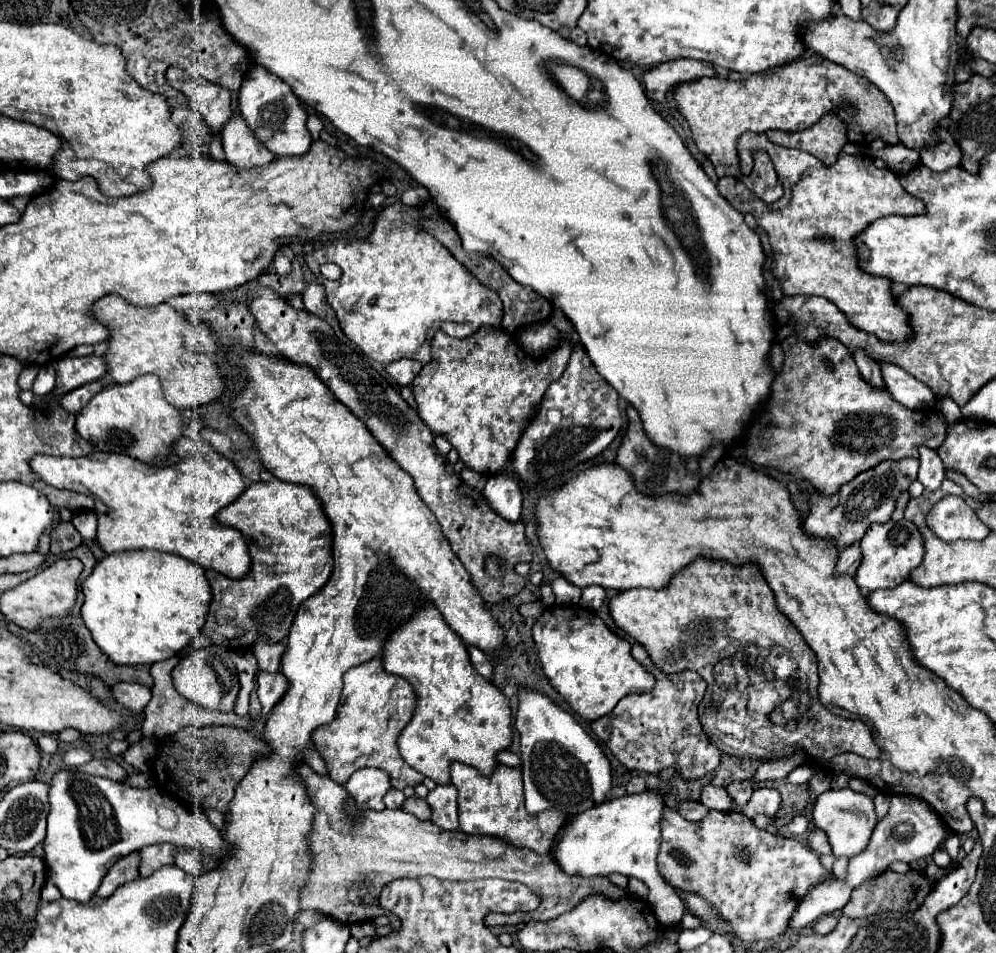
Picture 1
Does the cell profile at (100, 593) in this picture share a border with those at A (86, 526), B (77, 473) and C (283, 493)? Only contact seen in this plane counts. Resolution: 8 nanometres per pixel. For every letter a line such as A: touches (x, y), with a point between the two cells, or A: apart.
A: apart
B: touches (161, 551)
C: touches (210, 600)

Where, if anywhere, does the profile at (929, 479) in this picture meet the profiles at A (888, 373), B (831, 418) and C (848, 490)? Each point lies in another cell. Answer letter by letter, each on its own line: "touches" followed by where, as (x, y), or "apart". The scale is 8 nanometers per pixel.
A: apart
B: touches (927, 446)
C: touches (918, 469)

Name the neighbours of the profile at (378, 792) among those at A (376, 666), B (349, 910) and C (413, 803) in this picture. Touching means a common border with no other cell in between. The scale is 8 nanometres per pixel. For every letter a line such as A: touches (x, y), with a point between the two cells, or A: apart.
A: touches (373, 768)
B: touches (370, 810)
C: apart

